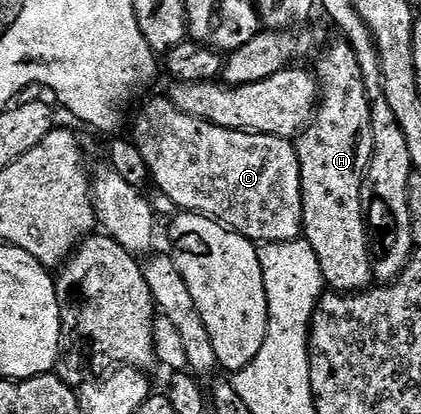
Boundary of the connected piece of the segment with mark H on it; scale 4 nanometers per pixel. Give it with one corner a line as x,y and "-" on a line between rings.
338,40
323,55
320,53
317,81
321,97
311,125
294,143
301,168
301,196
303,197
302,237
317,252
317,264
321,264
324,283
335,292
362,292
372,285
372,255
369,253
368,225
364,219
361,198
367,170
373,156
373,124
369,112
369,100
357,64
357,52
346,40

